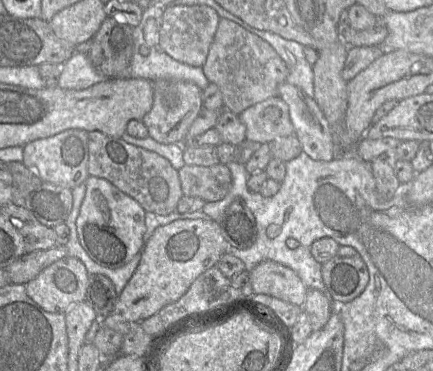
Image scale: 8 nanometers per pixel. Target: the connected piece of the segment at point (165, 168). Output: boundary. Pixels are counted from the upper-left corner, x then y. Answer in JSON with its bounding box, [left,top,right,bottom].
[88,131,183,215]

